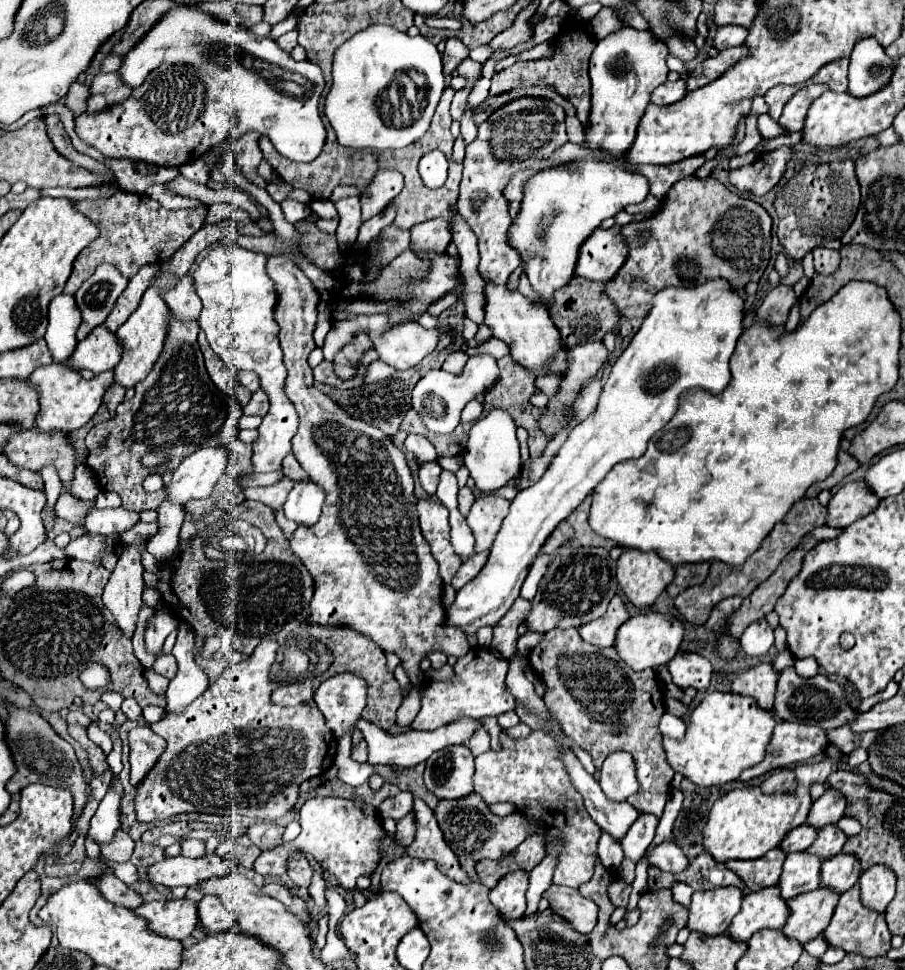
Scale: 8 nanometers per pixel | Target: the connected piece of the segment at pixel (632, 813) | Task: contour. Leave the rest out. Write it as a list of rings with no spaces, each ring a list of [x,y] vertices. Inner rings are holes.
[[[554,738],[558,744],[558,752],[560,752],[560,760],[566,768],[566,772],[570,774],[570,780],[574,784],[574,788],[582,794],[584,798],[584,806],[590,814],[590,818],[604,828],[606,832],[610,832],[616,840],[622,840],[628,832],[628,828],[632,826],[632,822],[638,818],[638,812],[634,806],[630,806],[628,802],[610,802],[598,782],[582,768],[580,760],[576,758],[574,750],[568,744],[558,742],[558,738]]]

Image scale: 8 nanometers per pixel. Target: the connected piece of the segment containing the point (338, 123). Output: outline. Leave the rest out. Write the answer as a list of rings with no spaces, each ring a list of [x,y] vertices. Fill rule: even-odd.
[[[372,24],[370,28],[356,32],[352,40],[346,40],[346,44],[338,46],[334,52],[332,62],[332,88],[324,102],[324,114],[330,120],[330,126],[334,128],[338,142],[342,146],[350,148],[372,148],[372,150],[398,150],[406,148],[408,144],[420,140],[424,132],[430,126],[430,120],[434,116],[434,110],[440,102],[440,96],[444,92],[444,72],[442,72],[442,56],[438,48],[424,36],[408,36],[406,32],[400,32],[392,26],[380,26]],[[400,68],[414,68],[422,72],[428,80],[428,104],[422,112],[422,116],[412,124],[404,128],[388,126],[378,110],[378,94],[386,90],[386,86],[394,80],[394,72]]]

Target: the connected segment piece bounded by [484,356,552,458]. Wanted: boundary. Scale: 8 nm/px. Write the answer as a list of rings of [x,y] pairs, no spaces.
[[[510,356],[500,358],[500,360],[498,360],[498,368],[500,369],[500,378],[498,378],[496,384],[490,388],[490,392],[486,392],[486,402],[484,402],[484,410],[486,410],[486,412],[484,412],[484,414],[488,414],[488,412],[494,410],[494,408],[502,408],[502,410],[510,412],[512,420],[516,422],[516,426],[526,428],[528,434],[530,434],[530,458],[538,458],[538,456],[542,456],[546,444],[548,444],[552,438],[550,438],[548,434],[544,434],[542,428],[540,428],[540,416],[544,414],[544,410],[532,406],[530,400],[528,400],[528,398],[534,394],[534,376],[532,376],[526,368],[514,364],[514,360],[512,360]]]

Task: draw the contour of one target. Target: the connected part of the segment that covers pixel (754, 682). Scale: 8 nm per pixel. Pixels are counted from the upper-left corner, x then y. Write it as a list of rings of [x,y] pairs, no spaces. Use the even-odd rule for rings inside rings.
[[[760,662],[758,666],[740,672],[732,682],[732,692],[756,698],[758,706],[772,710],[776,696],[776,682],[780,672],[772,662]]]

